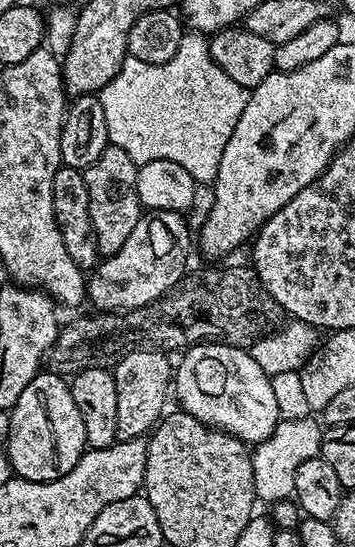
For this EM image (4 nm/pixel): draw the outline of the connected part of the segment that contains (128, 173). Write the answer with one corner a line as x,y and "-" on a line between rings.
107,147
96,161
84,169
88,186
88,210
92,214
92,230
96,230
96,242
103,257
116,254
136,222
144,214
144,207
137,196
137,176
139,165
124,154
124,150

